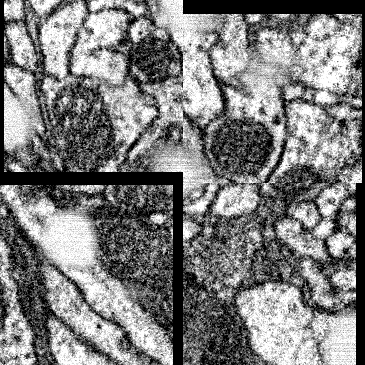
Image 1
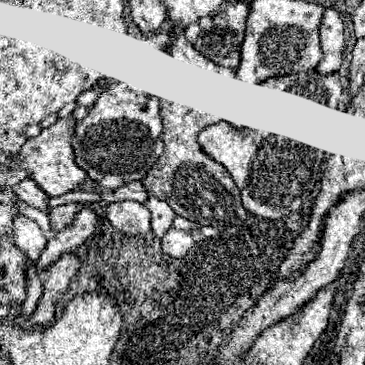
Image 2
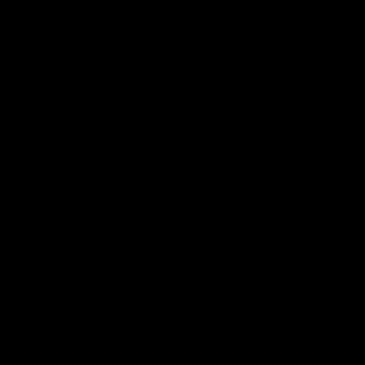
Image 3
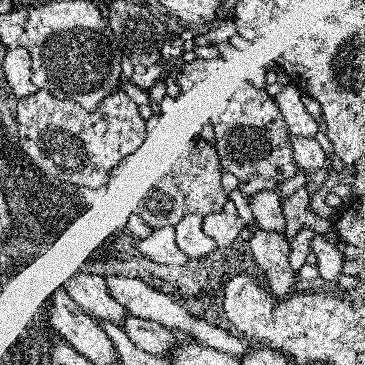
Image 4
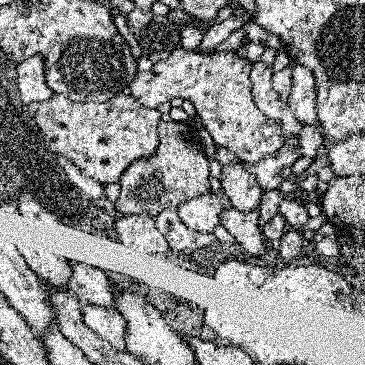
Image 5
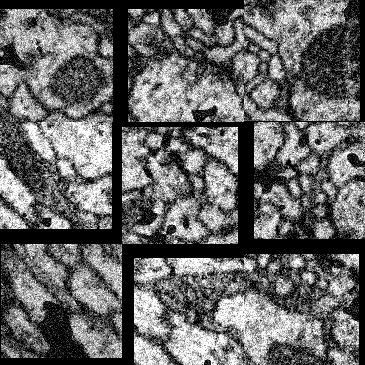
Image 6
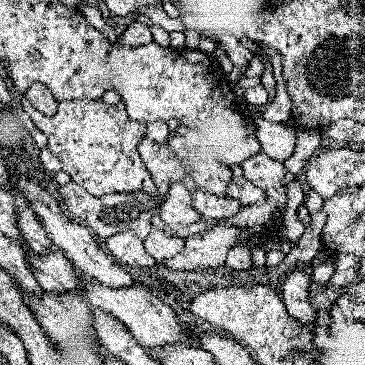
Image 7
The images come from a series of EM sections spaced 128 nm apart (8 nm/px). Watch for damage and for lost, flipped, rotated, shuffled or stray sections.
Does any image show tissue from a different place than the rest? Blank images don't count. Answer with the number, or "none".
none

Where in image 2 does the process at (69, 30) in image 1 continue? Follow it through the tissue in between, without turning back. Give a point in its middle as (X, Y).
(331, 26)

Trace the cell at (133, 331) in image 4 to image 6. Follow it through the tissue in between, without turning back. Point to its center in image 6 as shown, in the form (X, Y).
(92, 293)

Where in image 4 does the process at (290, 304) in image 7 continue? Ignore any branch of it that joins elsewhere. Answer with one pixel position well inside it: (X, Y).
(299, 249)

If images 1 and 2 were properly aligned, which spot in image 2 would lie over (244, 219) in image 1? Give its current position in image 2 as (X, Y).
(109, 223)

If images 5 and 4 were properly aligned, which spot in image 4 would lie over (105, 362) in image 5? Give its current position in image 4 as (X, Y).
(124, 359)

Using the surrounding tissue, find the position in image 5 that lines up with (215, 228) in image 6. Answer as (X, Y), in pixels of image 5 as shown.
(221, 219)

